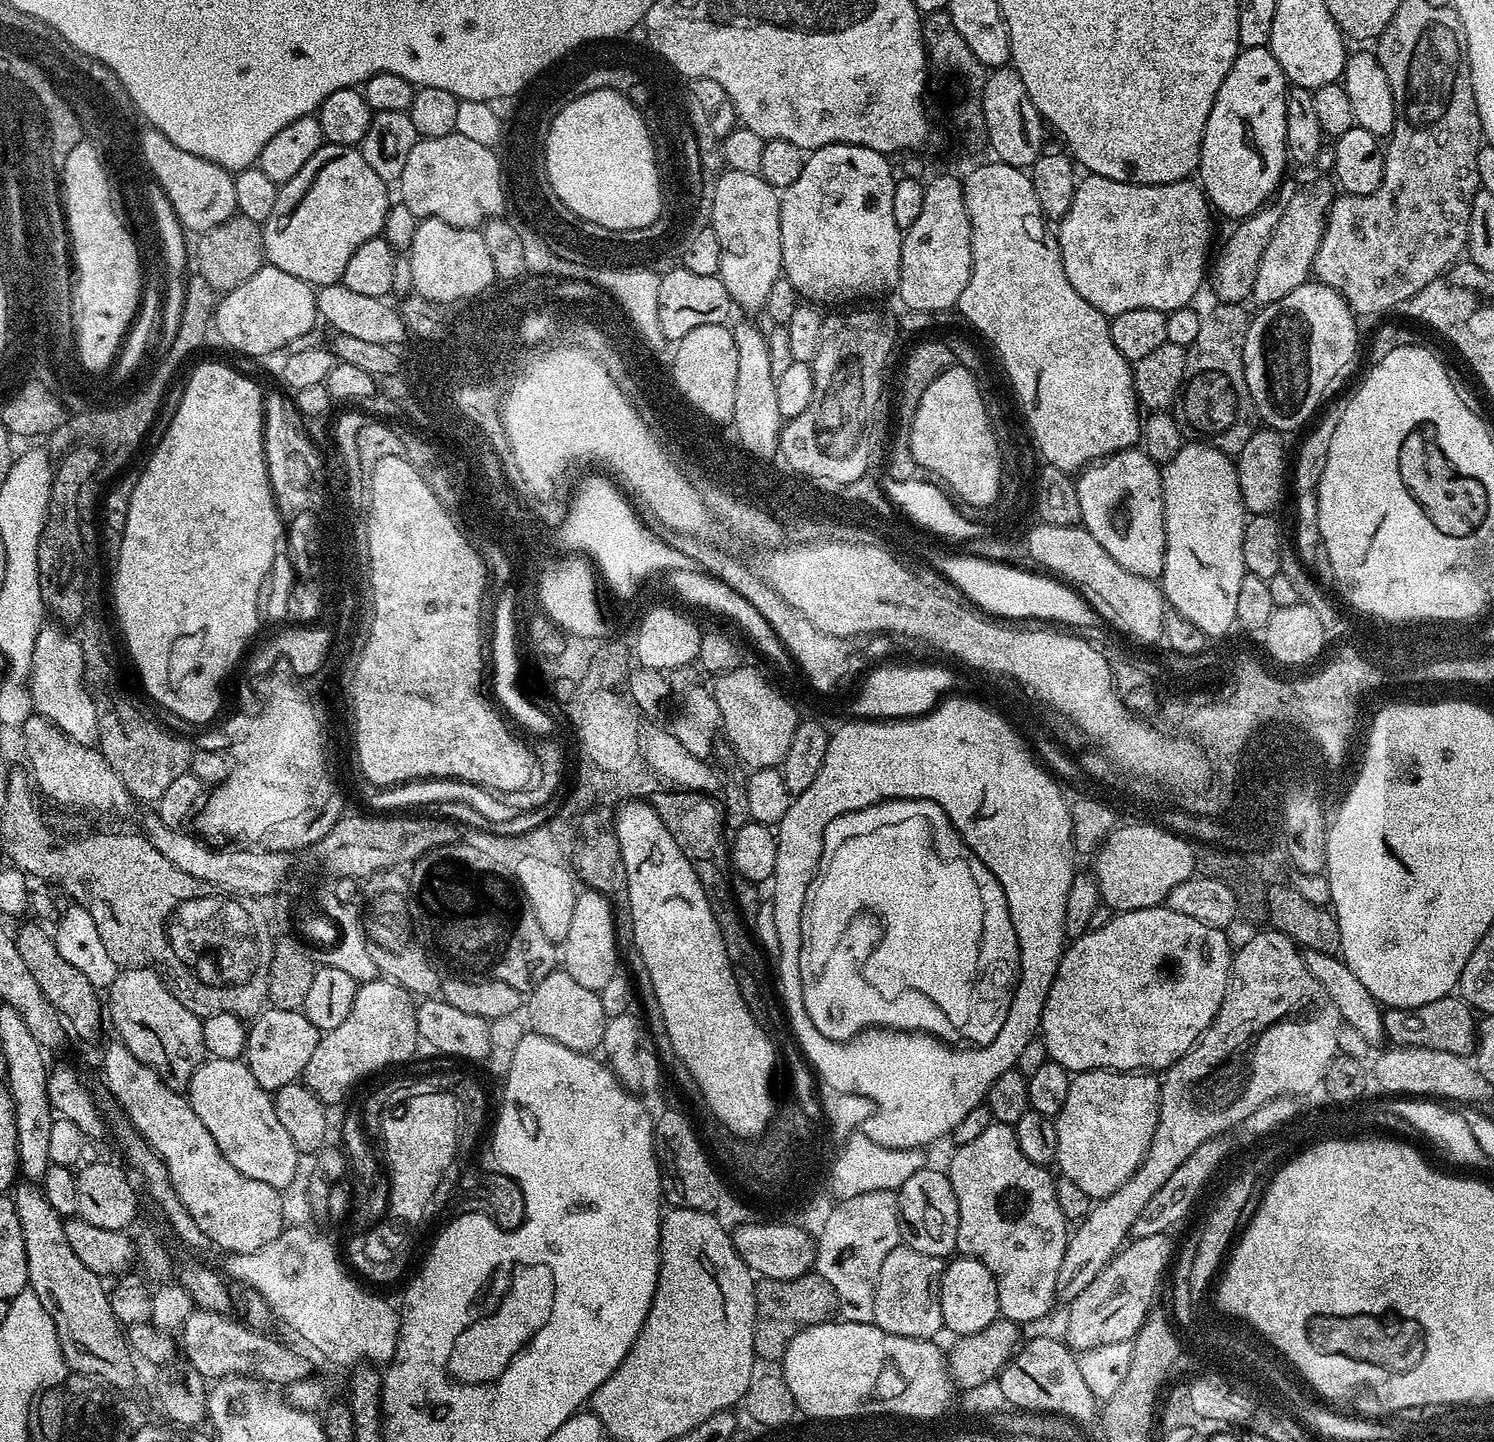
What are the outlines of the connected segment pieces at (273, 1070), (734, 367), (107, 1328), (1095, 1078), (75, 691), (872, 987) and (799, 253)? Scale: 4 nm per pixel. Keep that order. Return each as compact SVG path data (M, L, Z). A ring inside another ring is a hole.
M268 1006L251 1021L243 1059L250 1073L254 1074L258 1086L274 1094L282 1086L297 1083L303 1077L306 1062L310 1062L310 1057L314 1055L321 1035L320 1029L312 1025L303 1011Z
M715 324L698 326L686 338L677 340L673 382L678 391L688 392L690 405L705 421L720 424L731 421L734 414L734 385L738 379L738 346L734 346L731 327Z
M30 1182L19 1183L15 1187L12 1197L15 1202L15 1209L18 1210L18 1220L22 1225L22 1238L23 1241L26 1242L29 1287L34 1290L35 1296L38 1298L39 1302L42 1303L42 1306L45 1307L46 1312L50 1314L50 1318L54 1319L56 1333L58 1334L59 1338L59 1346L62 1347L63 1358L65 1362L67 1362L69 1371L86 1373L88 1376L97 1376L105 1383L111 1384L111 1386L117 1391L130 1392L130 1389L135 1386L138 1380L138 1372L134 1364L134 1362L136 1363L136 1360L132 1350L128 1347L127 1337L125 1336L123 1327L118 1322L115 1314L112 1312L109 1291L107 1290L107 1287L104 1288L103 1284L105 1283L103 1282L103 1279L94 1274L94 1272L90 1270L88 1266L83 1265L83 1263L79 1261L78 1257L75 1256L74 1250L72 1250L70 1244L66 1242L66 1232L64 1228L63 1217L59 1216L57 1212L50 1206L50 1204L46 1202L43 1191L37 1185L34 1185Z
M1109 1068L1075 1073L1070 1082L1070 1091L1066 1094L1066 1103L1054 1117L1058 1130L1054 1164L1060 1167L1059 1175L1074 1182L1093 1201L1114 1194L1143 1162L1158 1126L1159 1113L1160 1080L1155 1075L1147 1072L1112 1072Z
M56 622L45 623L38 634L38 642L34 642L34 658L32 659L32 674L30 687L32 690L32 707L35 715L45 716L58 730L62 730L70 739L79 744L95 745L100 739L98 714L92 701L92 694L84 682L84 659L80 649L79 639L67 632L67 627Z
M874 805L866 806L858 810L855 816L844 816L843 819L836 820L828 828L827 854L832 856L822 857L822 867L818 878L812 882L810 897L808 900L808 916L805 919L805 927L802 929L802 946L804 951L799 954L799 962L802 965L802 975L804 978L803 1002L806 1006L806 1014L810 1022L818 1028L819 1037L825 1036L831 1040L848 1040L854 1038L856 1033L864 1032L868 1028L894 1028L897 1030L924 1030L929 1027L928 1016L924 1012L915 1012L912 1008L904 1008L900 999L903 996L932 996L932 1004L936 1009L932 1012L932 1025L930 1031L932 1035L939 1036L945 1042L967 1042L976 1046L990 1043L1002 1030L1002 1022L1006 1022L1006 1014L1010 1014L1009 996L982 996L980 988L984 987L984 978L988 974L990 960L986 960L984 952L998 952L1002 954L1002 946L1008 946L1008 940L1012 938L1012 924L1008 924L1008 912L1004 912L1004 896L1000 896L998 886L993 884L992 875L985 872L985 867L974 855L969 855L965 851L963 838L956 839L948 835L944 824L944 816L934 822L932 818L926 818L924 814L918 814L914 810L904 810L904 814L892 814L888 816L888 824L876 824L874 818ZM992 938L992 950L984 948ZM848 944L848 956L832 956L836 952L836 947L844 948Z
M827 144L815 149L805 159L802 174L798 182L780 192L780 225L782 226L782 262L784 263L783 279L793 284L797 293L805 301L817 305L840 304L843 300L856 300L859 296L880 296L897 287L900 282L900 263L902 262L902 229L894 222L894 186L897 177L892 176L892 164L883 152L875 152L861 144Z

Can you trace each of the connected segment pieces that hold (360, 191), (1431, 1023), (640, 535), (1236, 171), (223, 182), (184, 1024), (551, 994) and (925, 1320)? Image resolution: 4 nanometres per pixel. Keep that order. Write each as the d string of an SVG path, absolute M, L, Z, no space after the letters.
M325 142L314 154L314 158L310 158L310 162L306 162L306 166L294 174L294 178L279 185L280 193L274 202L274 211L262 225L267 263L313 286L337 283L343 277L346 262L350 262L354 250L358 250L362 242L383 233L390 207L388 188L386 181L378 178L374 170L370 170L359 147Z
M1453 994L1426 1002L1426 1006L1388 1008L1384 1012L1384 1034L1396 1046L1446 1050L1446 1054L1468 1056L1476 1046L1478 1020L1468 1003Z
M605 477L601 478L598 482L588 482L584 488L582 488L582 494L578 496L576 500L576 510L570 512L568 520L566 520L566 526L562 530L562 544L566 548L580 548L580 550L588 550L596 556L596 560L602 564L606 576L612 580L612 586L618 594L633 594L637 595L639 589L636 587L636 582L650 574L652 570L655 570L659 575L676 570L698 570L701 569L700 564L696 562L692 556L684 554L683 551L676 550L672 545L668 545L657 533L651 531L647 525L638 517L634 507L632 507L630 500L623 491L619 491L619 487L615 483L609 483Z
M1267 46L1246 48L1239 52L1234 66L1230 66L1230 74L1226 74L1222 86L1218 86L1202 138L1198 169L1198 180L1204 195L1217 213L1225 212L1235 218L1248 217L1275 196L1285 179L1284 167L1290 164L1286 146L1286 98L1289 87L1282 66L1278 66L1278 58L1274 58L1272 49Z
M147 131L140 136L140 156L152 171L151 179L162 186L166 198L170 198L170 206L174 206L174 214L178 214L180 224L189 233L206 233L237 215L234 176L229 169L198 154L190 154L190 150L182 150L182 146L174 146L166 134Z
M125 968L117 971L114 982L106 989L106 1016L116 1027L119 1043L127 1046L130 1054L146 1066L150 1066L162 1078L166 1086L177 1090L187 1089L191 1076L206 1059L204 1039L202 1038L202 1020L196 1016L171 992L164 980L149 968Z
M557 970L546 974L546 978L542 978L542 982L527 993L526 1012L527 1008L531 1031L537 1036L548 1036L570 1050L589 1054L595 1053L603 1045L604 1027L609 1017L602 1010L600 993L586 990L586 986L574 982L568 972Z
M903 1242L899 1243L883 1259L882 1270L878 1271L872 1323L890 1334L902 1334L902 1338L930 1340L939 1337L944 1328L940 1301L944 1266L945 1261L941 1257L922 1254Z

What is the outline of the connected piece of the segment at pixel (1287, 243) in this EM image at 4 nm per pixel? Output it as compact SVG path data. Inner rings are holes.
M1316 179L1320 180L1297 187L1278 225L1274 228L1268 247L1262 254L1253 283L1251 297L1253 301L1258 302L1257 305L1273 304L1279 298L1284 298L1286 294L1290 294L1291 290L1296 290L1298 286L1307 283L1311 275L1313 260L1317 256L1318 246L1321 244L1322 234L1325 230L1328 211L1336 196L1331 179Z

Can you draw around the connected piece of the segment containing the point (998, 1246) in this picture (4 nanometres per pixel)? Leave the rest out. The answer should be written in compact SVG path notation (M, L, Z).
M993 1122L972 1142L966 1142L955 1149L952 1161L946 1165L950 1182L954 1186L954 1198L958 1198L958 1242L959 1255L969 1256L986 1266L994 1274L998 1286L1000 1316L1005 1320L1027 1326L1040 1320L1052 1304L1057 1303L1056 1279L1058 1266L1066 1254L1070 1221L1063 1216L1056 1193L1057 1177L1048 1173L1043 1164L1030 1162L1018 1146L1016 1130L1010 1124Z

